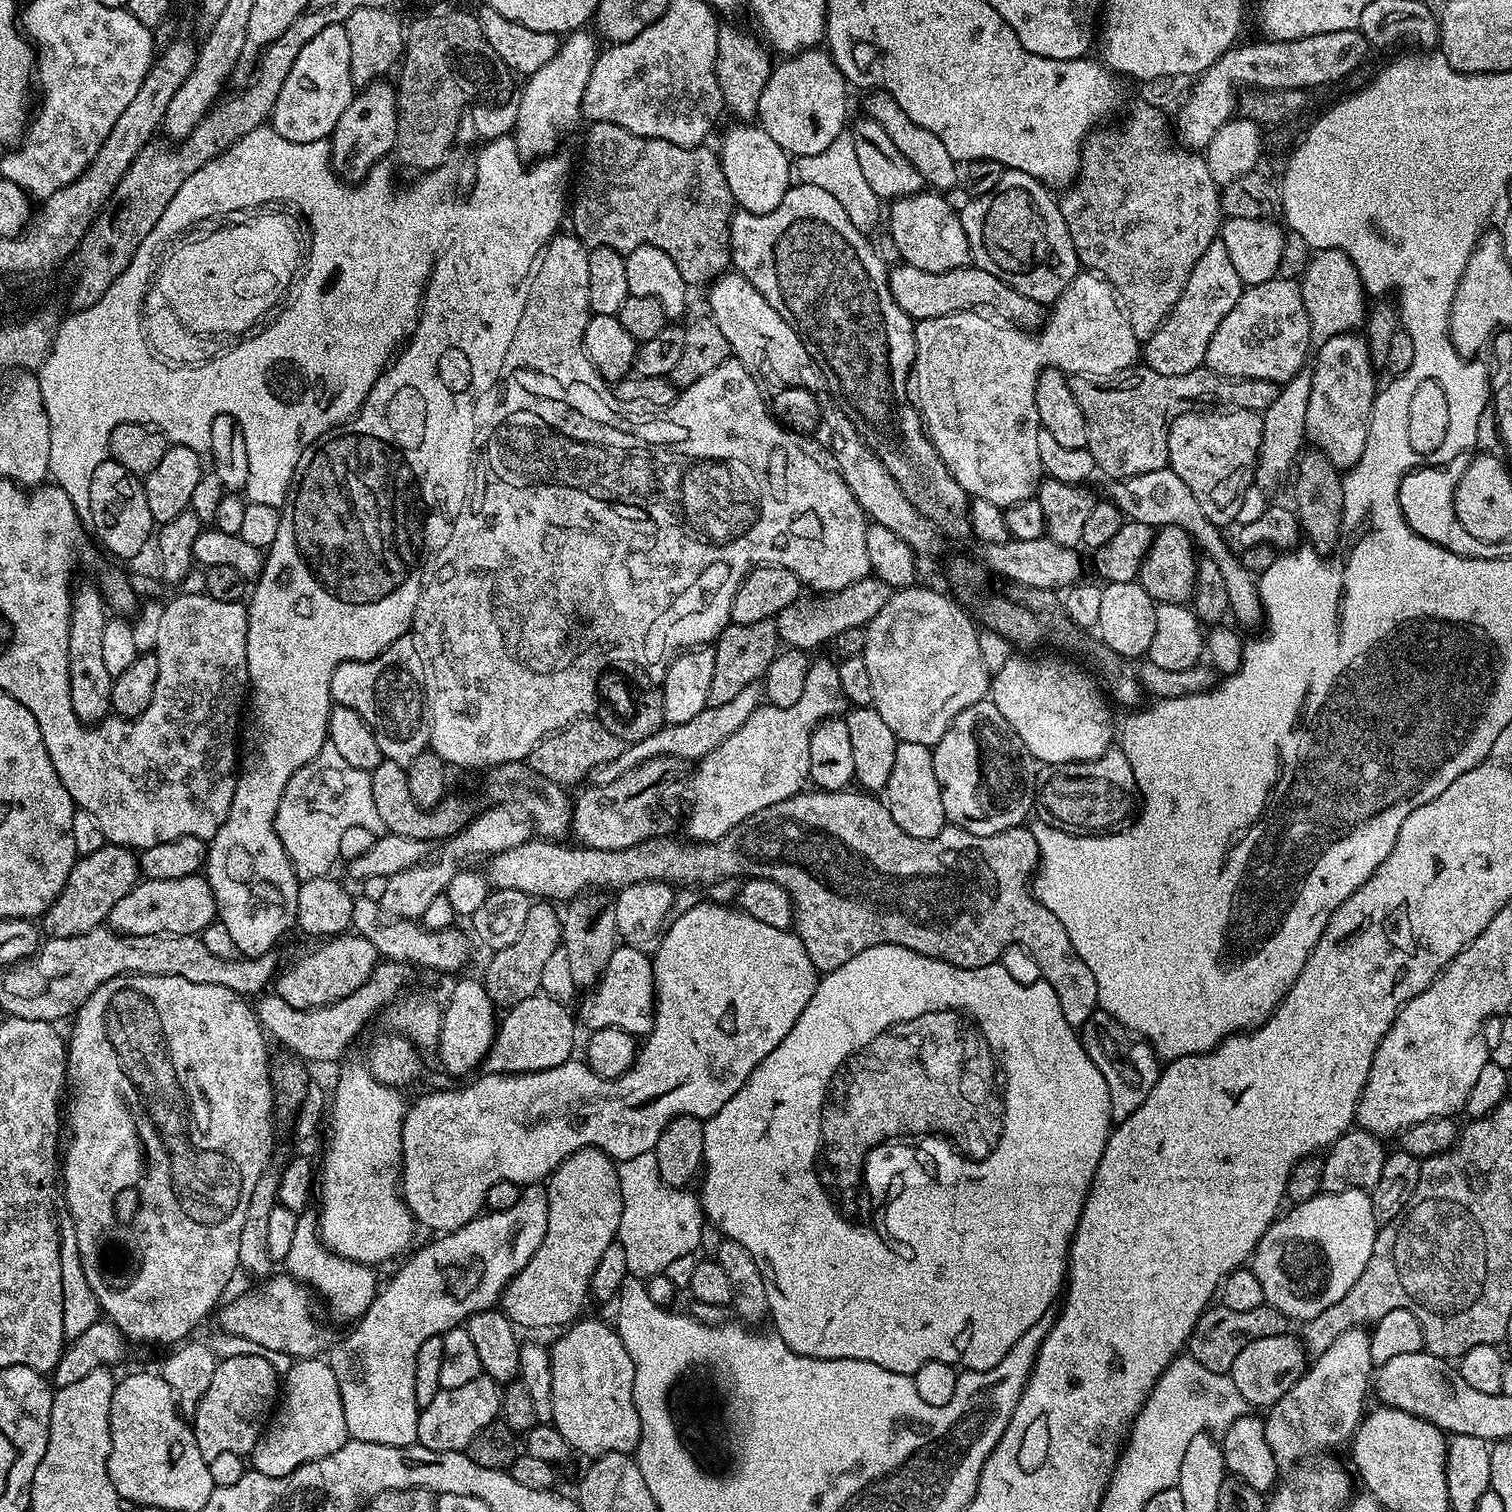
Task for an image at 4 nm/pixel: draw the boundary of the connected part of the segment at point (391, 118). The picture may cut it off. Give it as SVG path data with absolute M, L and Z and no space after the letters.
M381 78L375 84L363 85L353 95L346 114L338 118L338 126L332 131L330 143L335 167L339 175L348 182L359 182L368 177L368 172L393 151L398 134L398 110L396 88Z

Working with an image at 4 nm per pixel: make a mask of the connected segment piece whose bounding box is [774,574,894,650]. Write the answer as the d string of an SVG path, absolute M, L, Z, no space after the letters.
M871 574L863 576L858 582L854 582L850 586L846 586L837 592L827 594L801 594L794 602L790 602L790 606L784 607L776 617L776 632L780 635L781 645L789 648L801 648L803 650L811 650L810 648L820 648L823 644L831 645L838 634L842 634L842 630L854 630L855 628L864 628L874 618L874 614L878 614L878 610L882 610L882 606L886 606L886 602L890 602L893 589L886 582L882 582L876 576Z

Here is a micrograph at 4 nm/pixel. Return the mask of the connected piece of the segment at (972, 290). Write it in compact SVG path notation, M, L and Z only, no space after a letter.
M903 262L897 265L897 268L893 267L888 273L890 294L894 294L894 302L898 302L898 306L902 306L902 310L906 310L906 314L914 322L942 318L955 312L983 310L1009 326L1036 330L1046 319L1045 309L1038 302L1034 302L1034 298L1018 294L1014 286L1002 282L1002 278L994 278L994 274L986 274L986 270L981 268L965 266L945 272L931 272L918 270L918 266L910 266Z

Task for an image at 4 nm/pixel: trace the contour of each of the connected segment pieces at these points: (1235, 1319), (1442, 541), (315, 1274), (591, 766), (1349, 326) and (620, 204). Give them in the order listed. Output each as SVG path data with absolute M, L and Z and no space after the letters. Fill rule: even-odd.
M1212 1306L1200 1315L1186 1348L1198 1363L1206 1366L1206 1370L1228 1374L1234 1366L1234 1358L1238 1358L1238 1354L1243 1348L1250 1346L1250 1342L1258 1338L1283 1336L1289 1331L1288 1327L1290 1327L1288 1317L1271 1306L1258 1310L1230 1310L1223 1306Z
M1450 462L1446 468L1417 467L1404 476L1399 486L1399 505L1402 506L1403 516L1407 524L1420 537L1432 541L1436 545L1464 557L1481 559L1486 544L1478 538L1472 538L1471 534L1462 528L1455 516L1455 491L1460 478L1462 478L1467 463Z
M305 1210L298 1215L298 1227L294 1230L294 1242L290 1254L282 1262L287 1275L307 1286L324 1299L328 1312L340 1320L355 1322L366 1314L378 1291L375 1267L354 1262L347 1256L336 1255L333 1249L324 1245L320 1238L318 1216L315 1211ZM316 1291L316 1292L315 1292Z
M581 718L536 743L526 764L542 778L561 786L569 786L568 784L576 784L579 780L587 781L595 768L606 766L606 762L614 762L621 747L622 741L610 734L610 730L606 730L599 719Z
M1337 248L1319 249L1310 259L1300 278L1300 293L1303 306L1311 322L1311 336L1313 343L1321 344L1340 333L1357 331L1365 323L1368 313L1368 302L1365 302L1366 291L1361 282L1361 276L1351 258Z
M614 122L589 123L587 127L588 133L584 136L584 153L580 156L580 177L577 180L575 177L574 180L576 197L573 200L571 197L570 200L571 231L580 237L580 241L584 243L585 248L589 250L593 248L613 248L615 252L627 254L643 244L658 246L658 250L666 250L666 254L670 254L670 259L674 262L674 266L678 266L678 274L682 274L682 278L689 286L696 286L696 284L708 286L717 278L725 275L729 271L732 258L730 241L732 238L731 226L734 201L730 194L730 186L726 182L726 174L720 165L719 155L713 149L711 152L708 146L683 148L682 146L674 146L665 140L651 140L645 136L630 134L630 130L622 130L622 126L614 126Z

